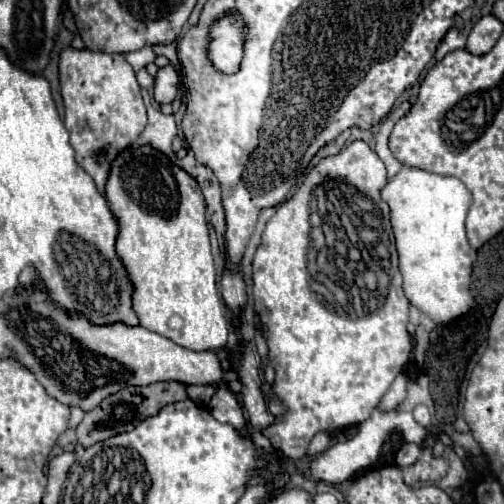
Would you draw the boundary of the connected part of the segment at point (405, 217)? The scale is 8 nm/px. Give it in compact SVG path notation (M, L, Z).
M402 167L382 189L382 199L390 207L390 223L396 239L398 269L408 301L428 315L436 325L448 325L474 309L470 293L470 273L476 251L466 237L464 219L472 205L472 195L460 179Z

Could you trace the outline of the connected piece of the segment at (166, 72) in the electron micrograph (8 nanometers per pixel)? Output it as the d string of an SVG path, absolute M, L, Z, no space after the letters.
M174 65L160 67L154 77L154 99L158 103L172 103L178 91L178 83L180 83L180 73L176 71Z

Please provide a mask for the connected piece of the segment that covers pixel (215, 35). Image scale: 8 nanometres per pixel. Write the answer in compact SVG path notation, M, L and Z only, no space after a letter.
M234 9L226 11L212 23L208 59L216 71L236 73L244 55L244 29L246 23L242 15Z

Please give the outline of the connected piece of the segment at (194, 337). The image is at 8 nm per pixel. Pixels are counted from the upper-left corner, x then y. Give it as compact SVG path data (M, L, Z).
M150 145L128 147L112 163L106 183L106 201L118 221L116 251L130 275L130 283L134 283L134 313L138 315L140 325L190 351L224 349L228 339L228 321L216 285L206 227L206 203L198 183Z

